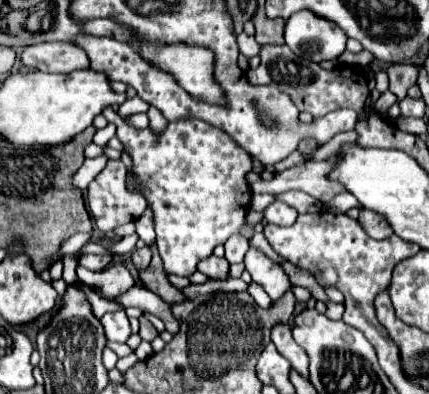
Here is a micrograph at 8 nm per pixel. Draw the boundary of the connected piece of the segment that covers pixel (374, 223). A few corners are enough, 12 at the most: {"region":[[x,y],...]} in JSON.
{"region":[[361,208],[359,222],[377,240],[393,234],[381,214]]}

